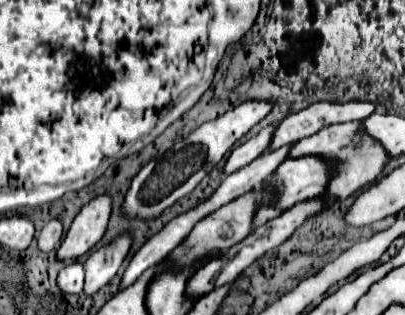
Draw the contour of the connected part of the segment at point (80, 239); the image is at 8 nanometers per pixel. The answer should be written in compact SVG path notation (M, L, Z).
M98 196L86 204L74 218L66 238L62 240L56 256L60 262L78 260L88 254L104 236L110 218L110 198Z

